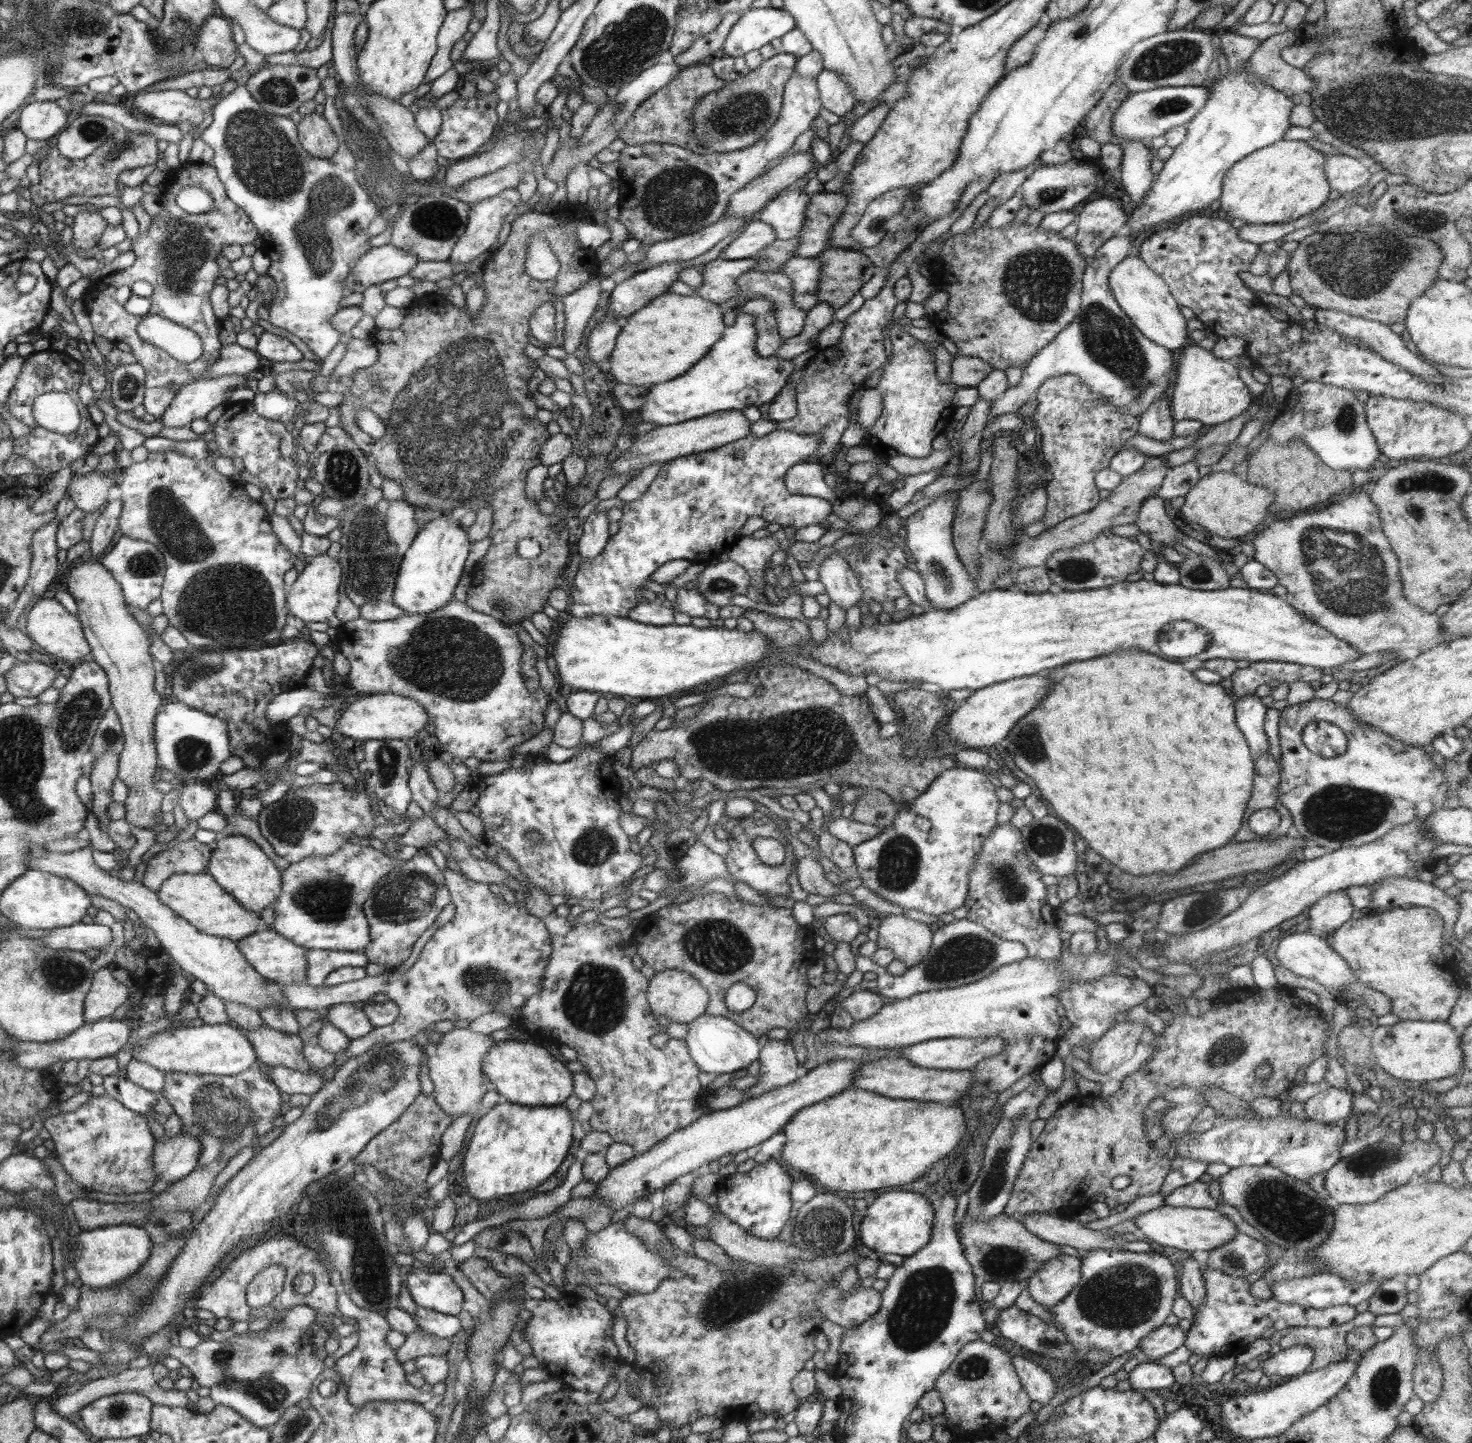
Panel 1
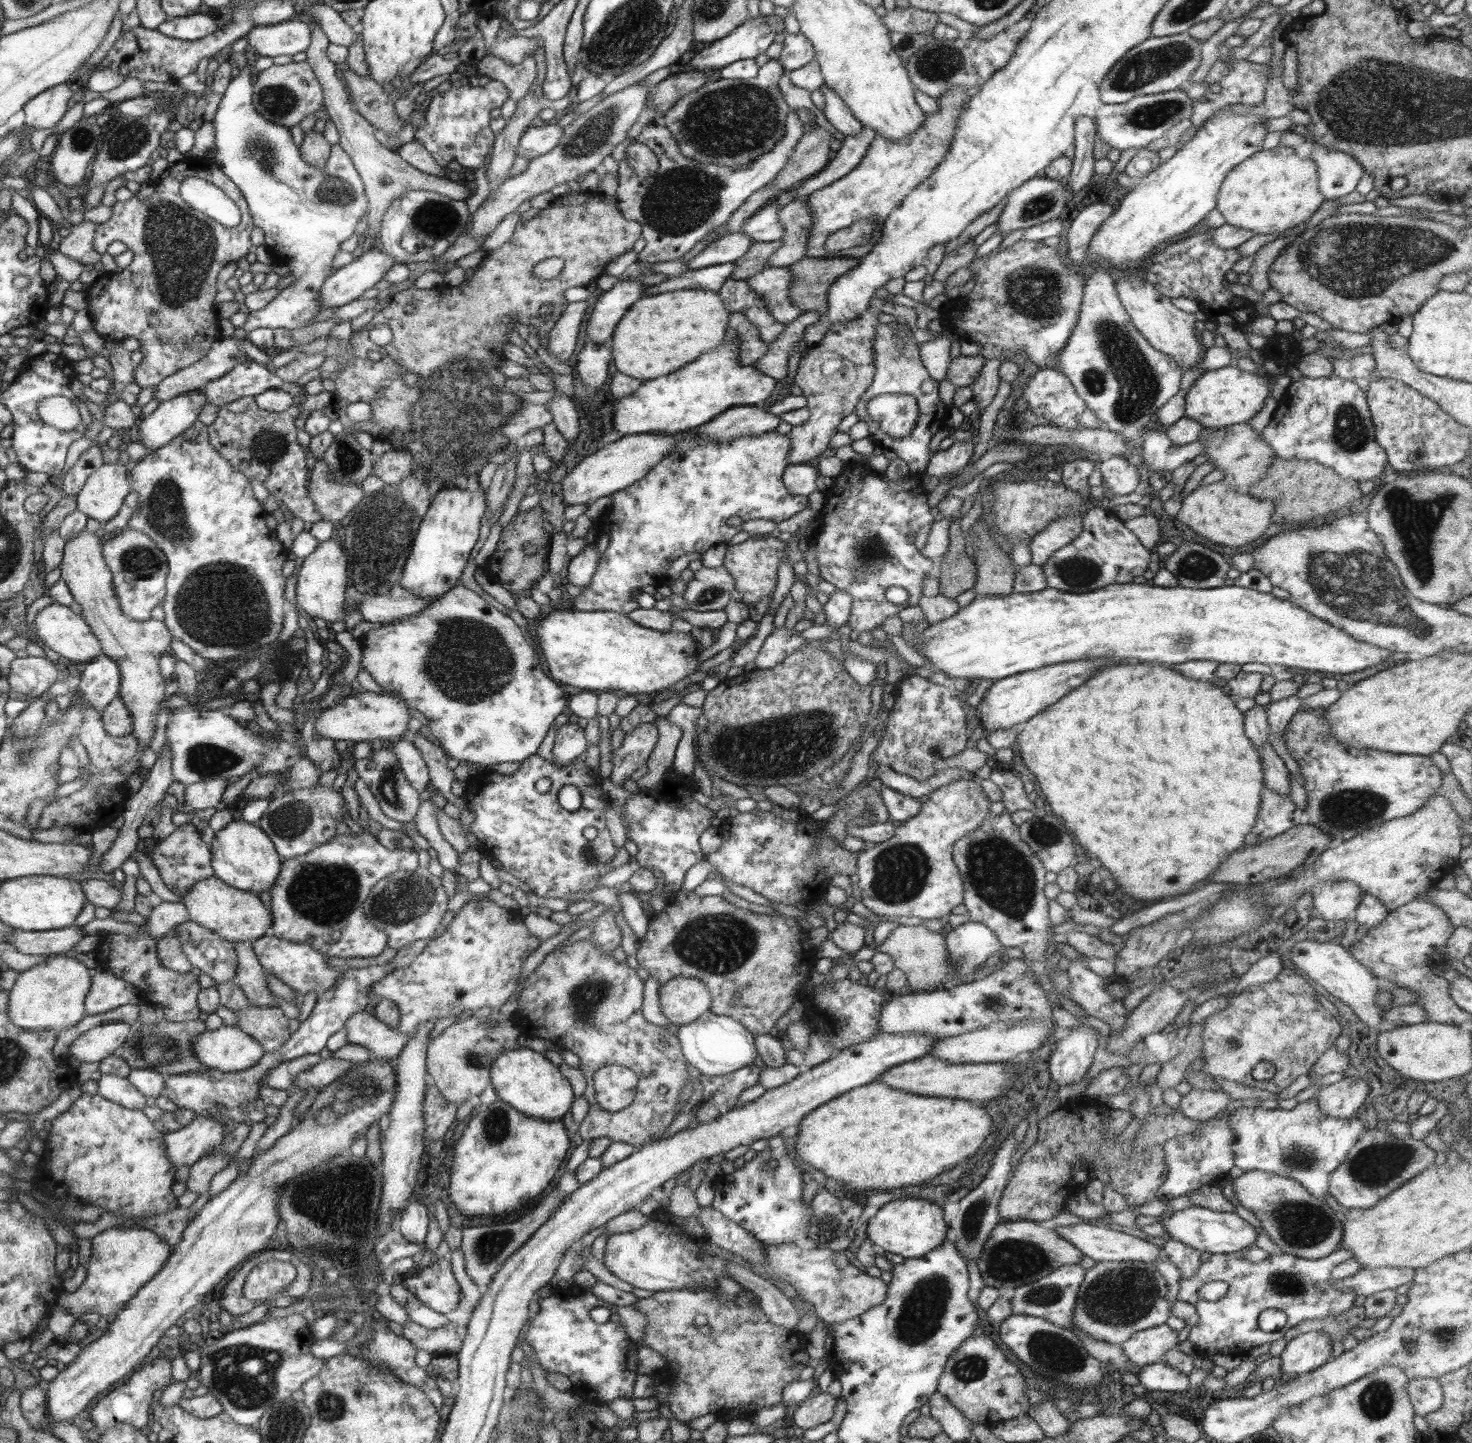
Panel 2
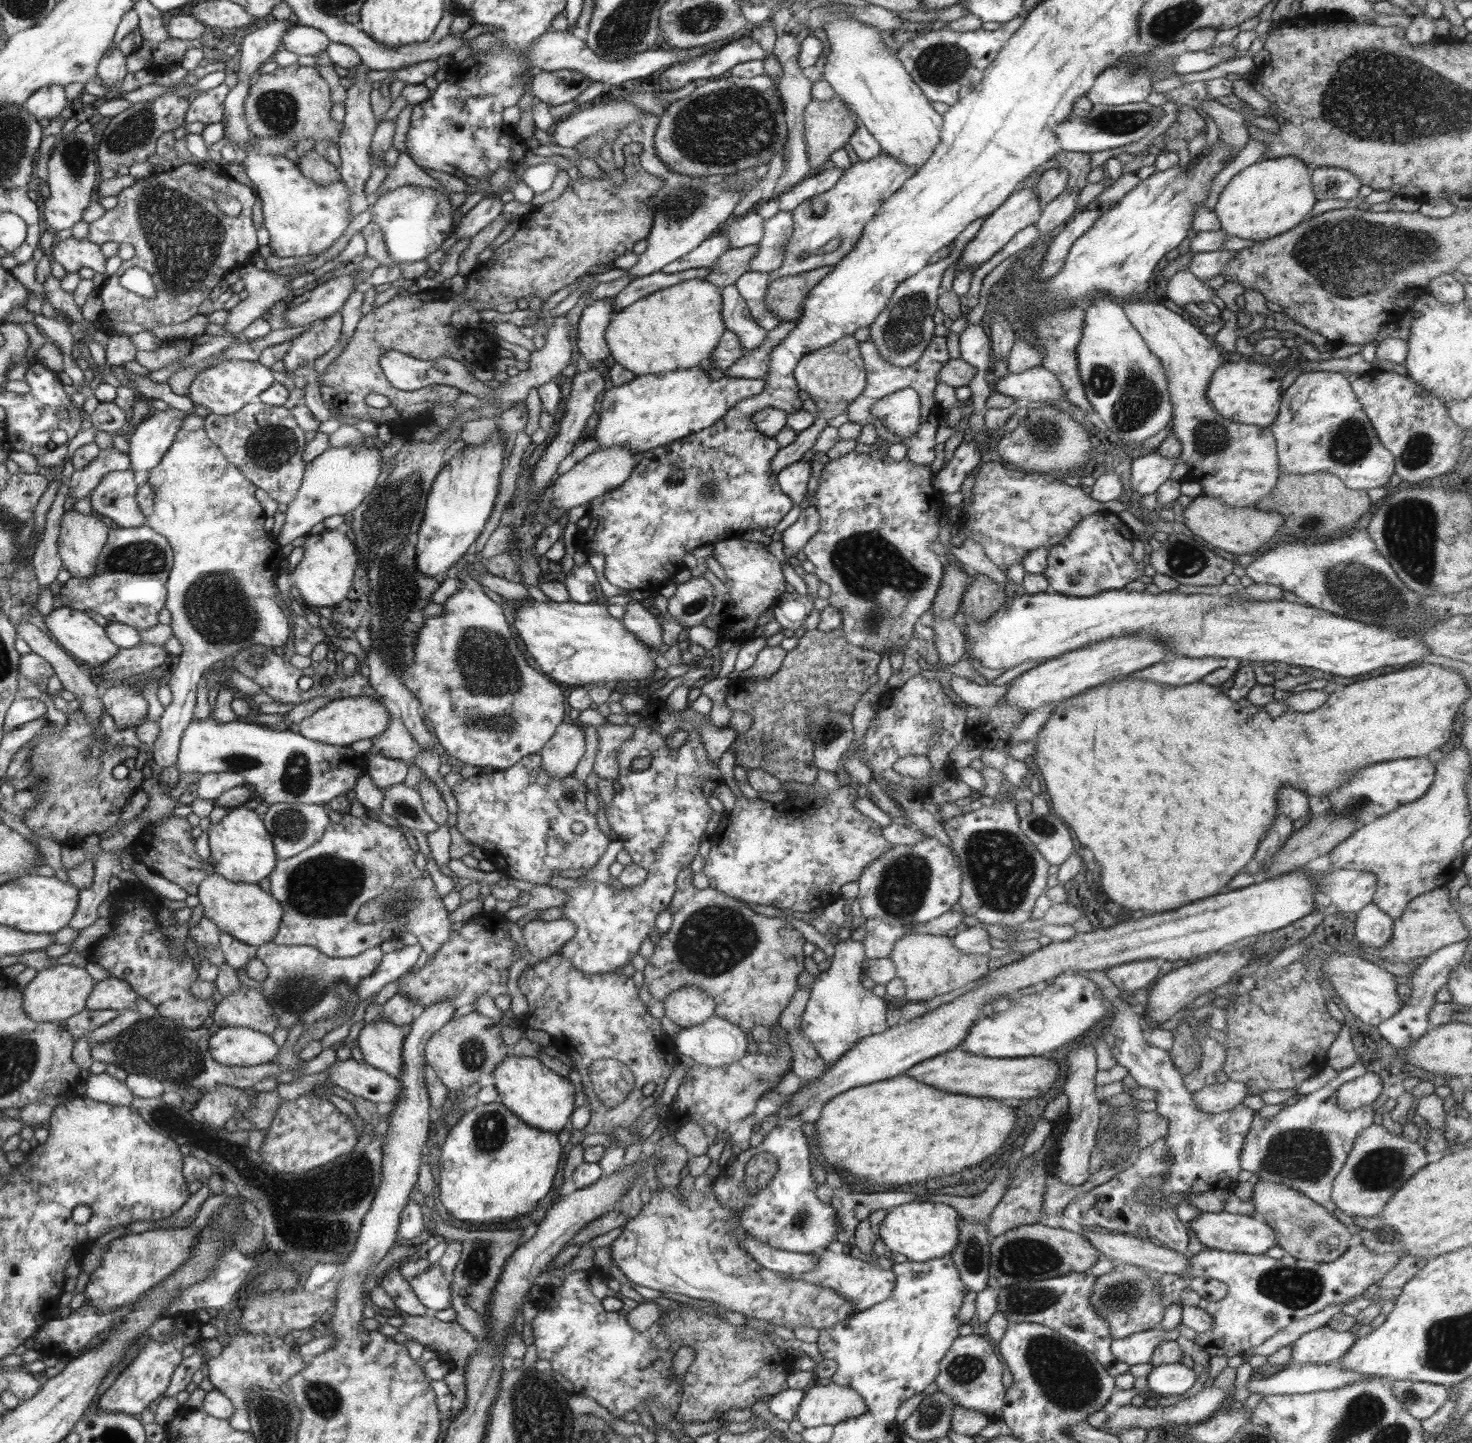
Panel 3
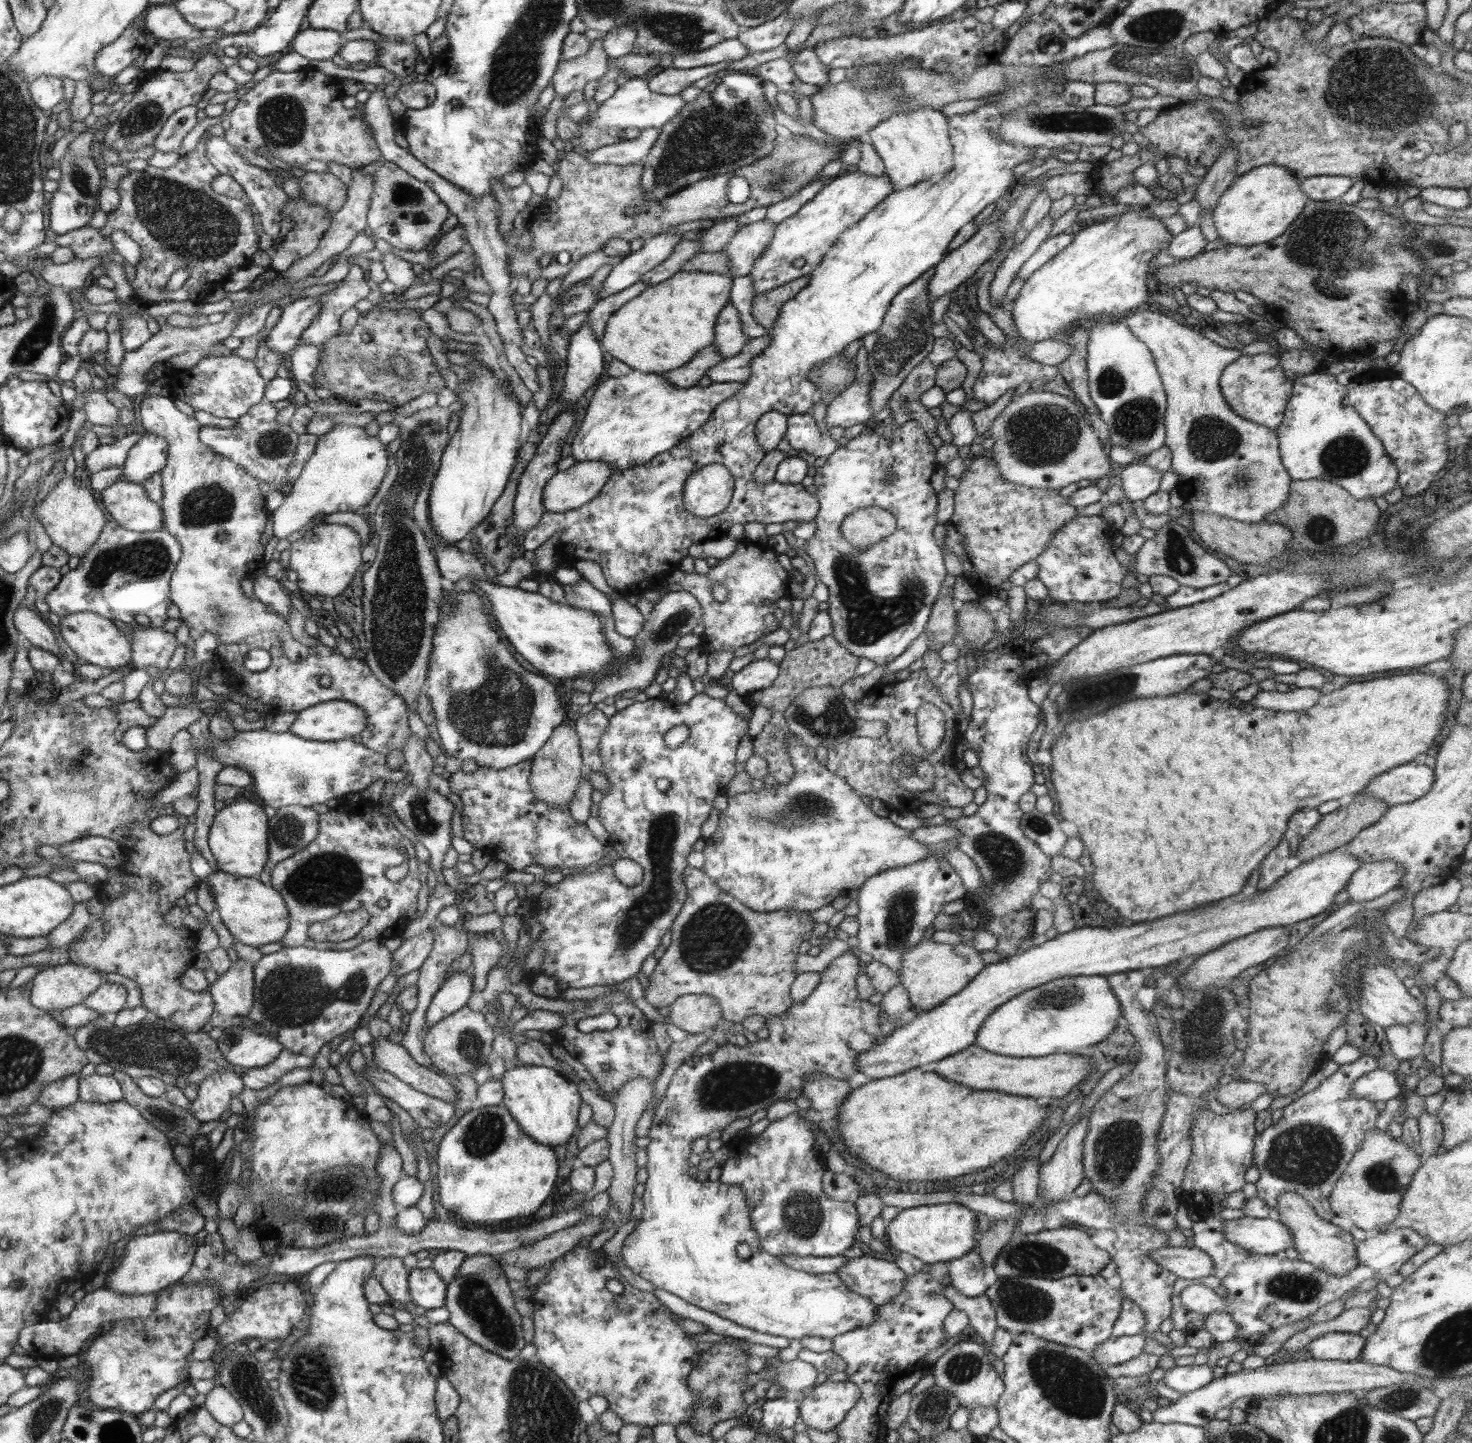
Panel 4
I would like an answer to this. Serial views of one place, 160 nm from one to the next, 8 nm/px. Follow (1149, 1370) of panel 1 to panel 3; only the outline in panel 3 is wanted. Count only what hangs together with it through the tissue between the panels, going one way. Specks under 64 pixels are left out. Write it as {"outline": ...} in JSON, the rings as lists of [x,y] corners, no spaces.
{"outline":[[[1190,1362],[1168,1363],[1153,1366],[1146,1378],[1149,1390],[1157,1392],[1160,1395],[1172,1394],[1181,1396],[1196,1384],[1198,1372]]]}

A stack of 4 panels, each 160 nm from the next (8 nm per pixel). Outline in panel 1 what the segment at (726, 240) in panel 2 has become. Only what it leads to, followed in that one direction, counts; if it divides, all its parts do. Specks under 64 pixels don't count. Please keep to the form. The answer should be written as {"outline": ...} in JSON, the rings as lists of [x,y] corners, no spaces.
{"outline":[[[755,217],[748,222],[748,227],[721,252],[720,258],[728,260],[754,258],[776,239],[774,227]]]}

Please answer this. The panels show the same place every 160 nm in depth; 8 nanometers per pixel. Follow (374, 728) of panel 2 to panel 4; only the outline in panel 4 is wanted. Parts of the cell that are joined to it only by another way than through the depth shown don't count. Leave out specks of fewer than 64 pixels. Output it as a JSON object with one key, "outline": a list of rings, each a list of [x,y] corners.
{"outline":[[[328,701],[301,710],[290,732],[318,742],[338,742],[362,735],[370,718],[363,707],[348,701]]]}

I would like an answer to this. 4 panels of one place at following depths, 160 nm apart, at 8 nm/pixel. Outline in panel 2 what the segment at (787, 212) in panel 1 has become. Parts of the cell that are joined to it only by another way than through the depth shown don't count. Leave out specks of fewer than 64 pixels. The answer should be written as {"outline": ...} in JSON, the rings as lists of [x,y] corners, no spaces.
{"outline":[[[772,200],[757,210],[740,231],[748,233],[755,242],[770,242],[781,240],[785,228],[779,219],[780,207]]]}

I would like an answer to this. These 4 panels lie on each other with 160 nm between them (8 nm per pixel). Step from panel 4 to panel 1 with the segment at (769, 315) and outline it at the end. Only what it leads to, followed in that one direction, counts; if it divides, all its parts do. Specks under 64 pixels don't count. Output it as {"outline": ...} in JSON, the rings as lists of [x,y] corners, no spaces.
{"outline":[[[830,246],[818,257],[820,281],[817,297],[838,310],[860,292],[878,267],[860,251]]]}

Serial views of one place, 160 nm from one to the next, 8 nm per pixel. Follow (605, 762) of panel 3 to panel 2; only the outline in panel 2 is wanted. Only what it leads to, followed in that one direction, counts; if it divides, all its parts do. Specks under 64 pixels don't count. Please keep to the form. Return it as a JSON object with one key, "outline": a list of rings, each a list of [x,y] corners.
{"outline":[[[650,721],[626,732],[622,747],[612,752],[613,767],[609,779],[616,786],[623,786],[626,780],[643,772],[658,739],[659,730]]]}

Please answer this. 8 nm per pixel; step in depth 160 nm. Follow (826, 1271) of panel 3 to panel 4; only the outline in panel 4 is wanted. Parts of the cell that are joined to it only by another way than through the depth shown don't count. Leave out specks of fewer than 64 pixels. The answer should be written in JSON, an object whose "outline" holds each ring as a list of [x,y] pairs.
{"outline":[[[870,1256],[848,1259],[836,1273],[850,1290],[877,1306],[900,1294],[907,1277],[895,1262]]]}

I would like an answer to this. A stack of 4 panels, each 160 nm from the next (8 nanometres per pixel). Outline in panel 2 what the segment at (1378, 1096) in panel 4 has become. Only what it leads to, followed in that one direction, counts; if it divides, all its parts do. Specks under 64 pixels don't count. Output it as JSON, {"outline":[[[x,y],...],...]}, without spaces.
{"outline":[[[1359,1076],[1344,1077],[1340,1082],[1318,1090],[1318,1109],[1330,1118],[1349,1119],[1367,1103],[1370,1092],[1368,1083]]]}

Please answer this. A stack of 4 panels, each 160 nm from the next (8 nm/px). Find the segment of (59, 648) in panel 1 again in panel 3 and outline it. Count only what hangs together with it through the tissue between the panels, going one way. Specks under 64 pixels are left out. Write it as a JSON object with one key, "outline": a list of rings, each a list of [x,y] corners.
{"outline":[[[56,608],[44,617],[46,629],[53,636],[53,639],[81,664],[88,668],[94,668],[110,661],[116,653],[119,652],[119,646],[116,646],[108,635],[105,628],[97,624],[86,612],[72,610],[72,608]]]}

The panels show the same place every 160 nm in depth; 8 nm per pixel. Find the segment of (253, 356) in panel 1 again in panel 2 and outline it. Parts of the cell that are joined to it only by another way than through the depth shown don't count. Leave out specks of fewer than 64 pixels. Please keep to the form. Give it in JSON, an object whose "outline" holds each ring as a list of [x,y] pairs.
{"outline":[[[220,339],[220,342],[216,342],[216,346],[212,346],[212,350],[208,350],[194,365],[160,381],[156,385],[153,398],[161,403],[163,400],[202,388],[207,382],[222,377],[247,359],[248,356],[240,350],[235,339]]]}

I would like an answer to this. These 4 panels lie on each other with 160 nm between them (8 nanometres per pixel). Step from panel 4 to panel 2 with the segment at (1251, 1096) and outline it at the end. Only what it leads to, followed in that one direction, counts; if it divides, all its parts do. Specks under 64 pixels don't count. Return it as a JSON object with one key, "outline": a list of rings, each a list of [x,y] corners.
{"outline":[[[1193,1089],[1182,1096],[1178,1111],[1186,1118],[1195,1121],[1207,1121],[1216,1117],[1220,1110],[1226,1109],[1232,1102],[1230,1094],[1223,1091]]]}

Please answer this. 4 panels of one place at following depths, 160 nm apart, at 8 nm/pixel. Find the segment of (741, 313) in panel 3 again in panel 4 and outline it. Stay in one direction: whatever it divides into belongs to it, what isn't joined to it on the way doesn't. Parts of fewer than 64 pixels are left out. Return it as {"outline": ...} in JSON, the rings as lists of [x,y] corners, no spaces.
{"outline":[[[727,302],[715,324],[714,345],[724,358],[738,354],[751,338],[745,335],[742,321],[735,306]]]}

